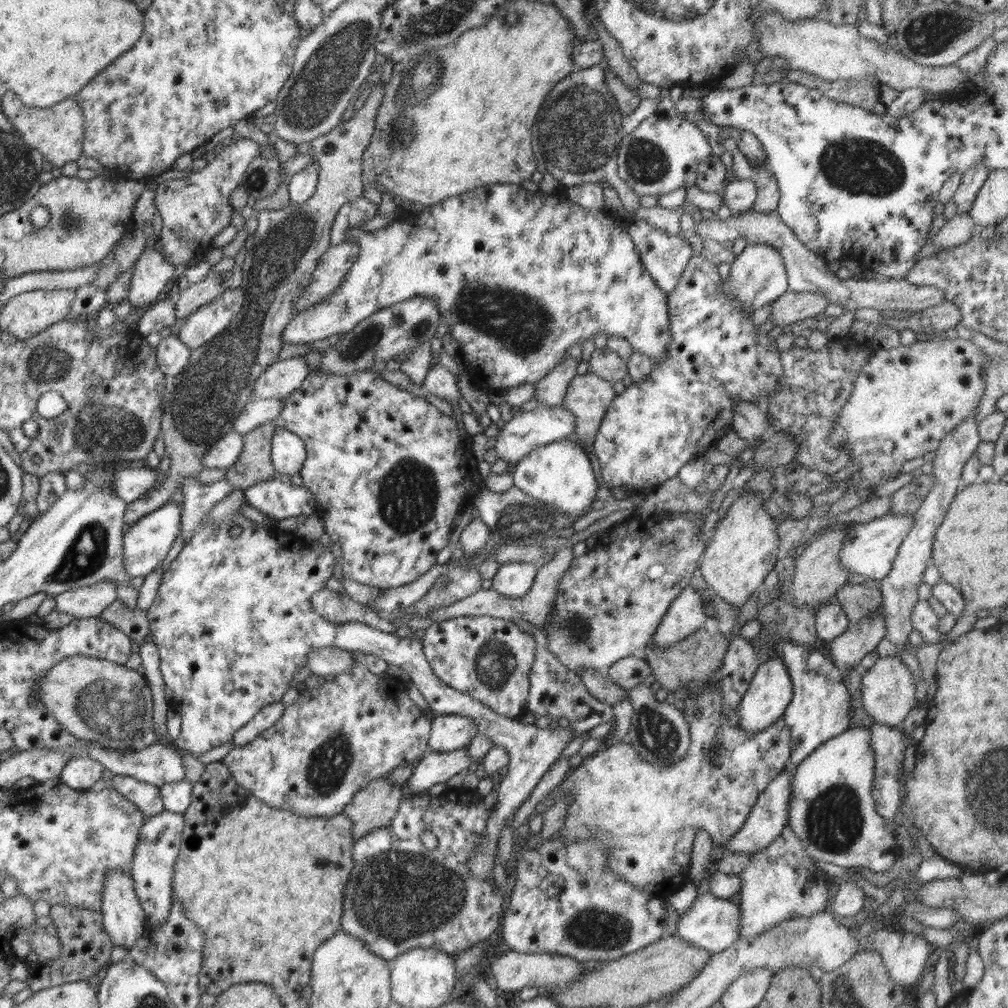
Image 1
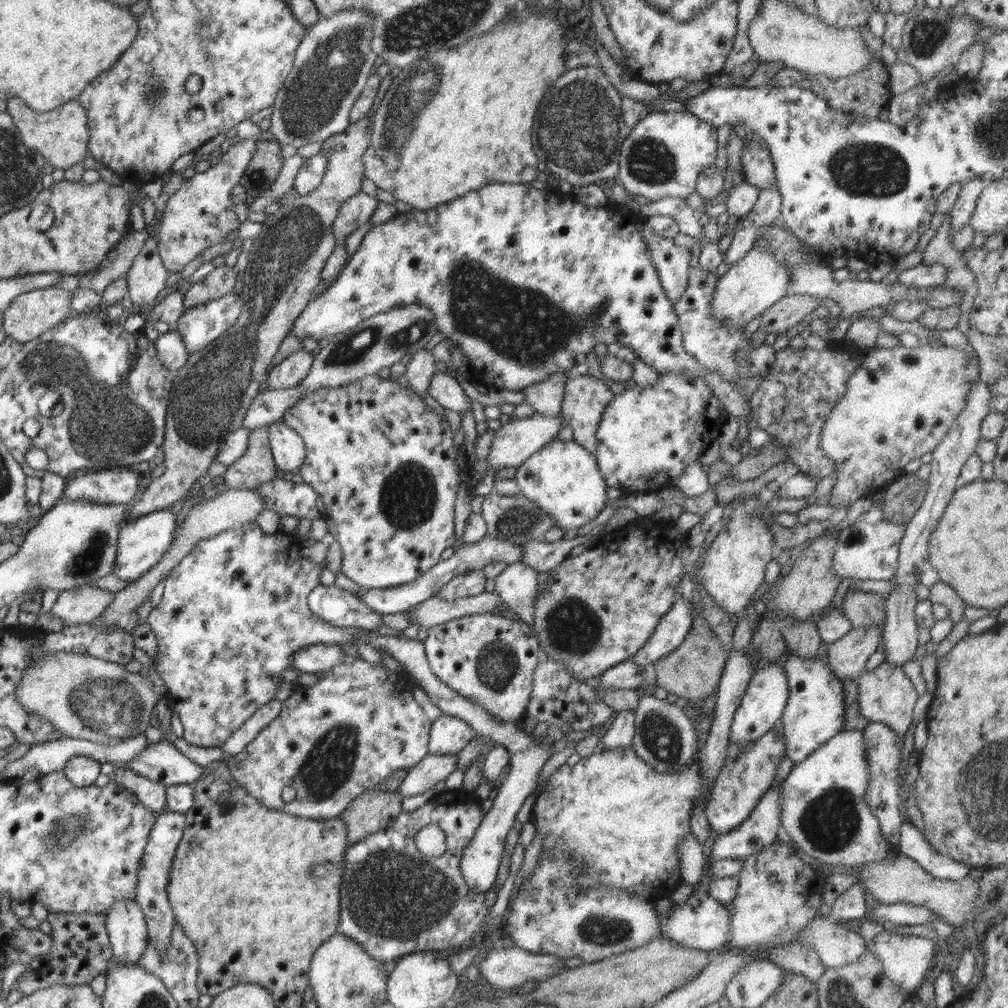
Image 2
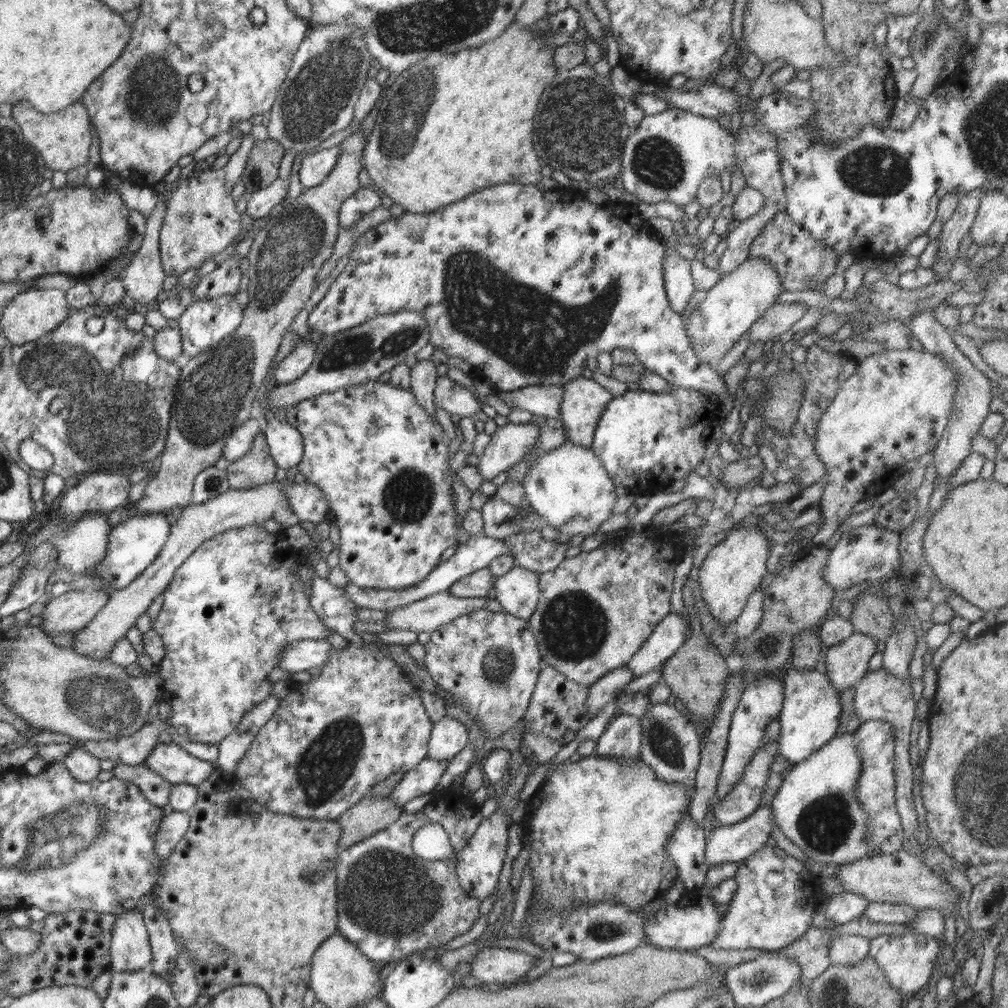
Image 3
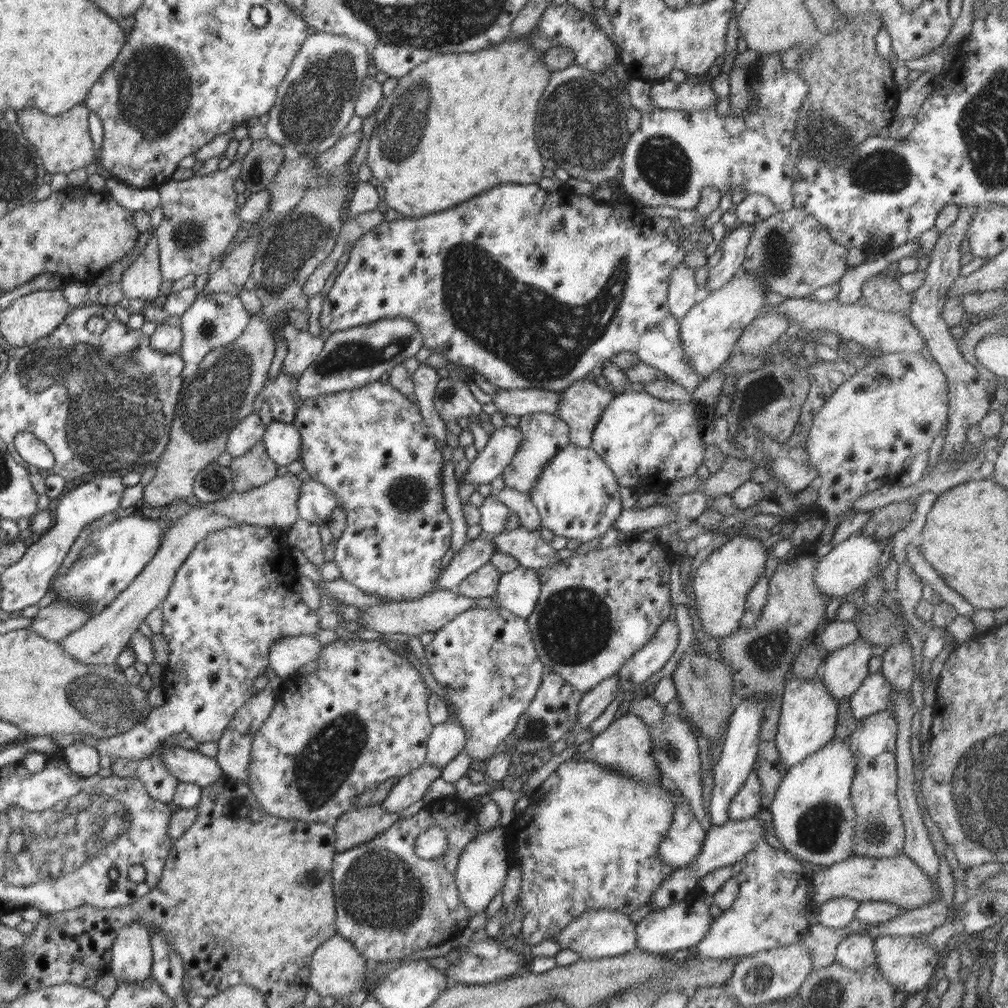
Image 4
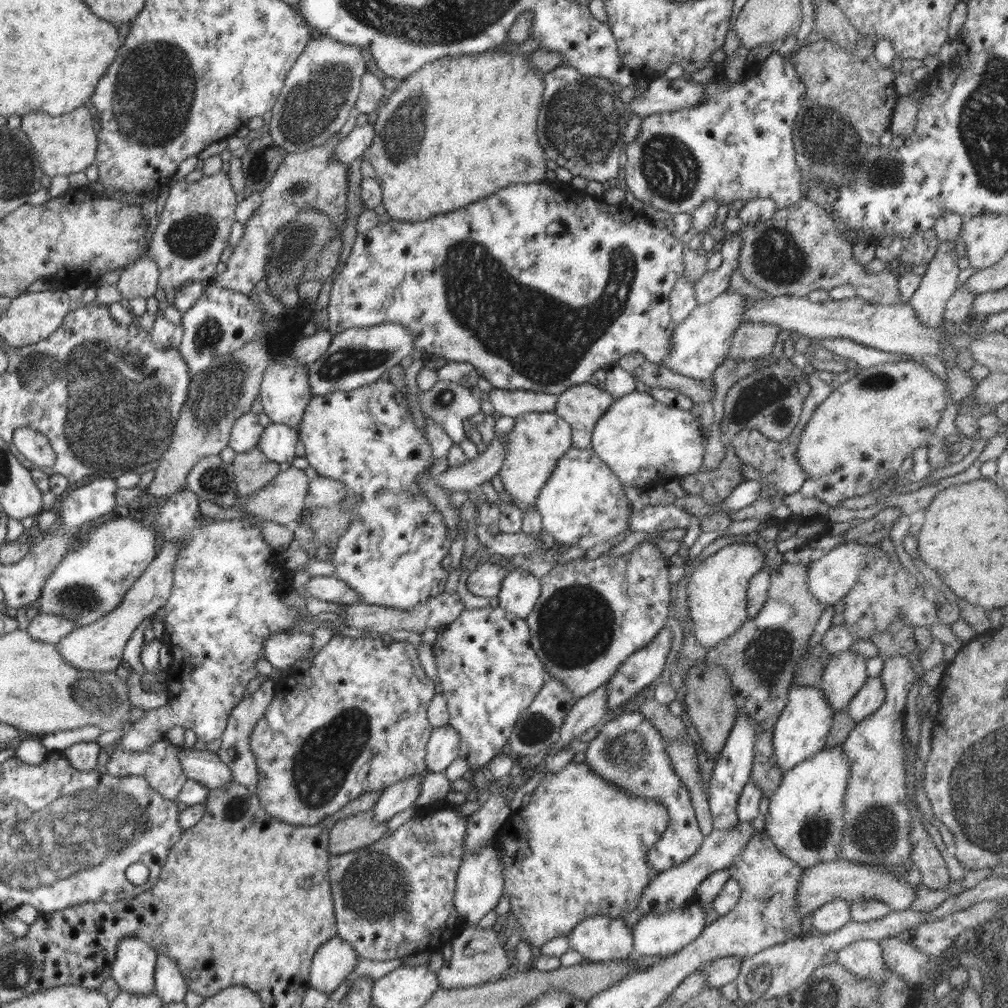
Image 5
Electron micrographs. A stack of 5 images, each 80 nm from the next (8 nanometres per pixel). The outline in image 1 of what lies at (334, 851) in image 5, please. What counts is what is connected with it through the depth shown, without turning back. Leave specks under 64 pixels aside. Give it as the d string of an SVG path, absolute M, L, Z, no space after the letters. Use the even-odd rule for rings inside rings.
M386 775L355 792L350 804L343 808L353 824L354 842L370 832L386 831L402 799L401 787Z

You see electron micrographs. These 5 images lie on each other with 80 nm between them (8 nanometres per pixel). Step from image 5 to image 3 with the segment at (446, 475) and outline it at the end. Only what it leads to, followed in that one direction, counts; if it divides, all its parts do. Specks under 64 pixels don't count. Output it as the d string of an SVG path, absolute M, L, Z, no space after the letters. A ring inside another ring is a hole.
M513 424L499 426L484 454L479 457L478 474L485 480L496 481L513 466L516 466L534 449L540 427L536 424Z

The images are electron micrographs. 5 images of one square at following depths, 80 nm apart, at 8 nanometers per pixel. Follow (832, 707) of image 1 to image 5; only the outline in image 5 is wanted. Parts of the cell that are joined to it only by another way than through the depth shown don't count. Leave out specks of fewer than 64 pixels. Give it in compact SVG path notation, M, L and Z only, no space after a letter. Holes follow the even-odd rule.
M792 684L786 706L774 725L772 744L778 766L787 771L824 748L833 721L834 710L819 687Z

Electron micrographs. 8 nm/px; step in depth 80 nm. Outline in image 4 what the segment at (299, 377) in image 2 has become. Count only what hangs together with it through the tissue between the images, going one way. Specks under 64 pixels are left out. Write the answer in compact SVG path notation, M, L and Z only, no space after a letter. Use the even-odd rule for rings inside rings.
M288 322L280 330L281 336L287 340L288 353L281 370L286 375L302 375L312 364L325 345L322 337L312 337L308 331L298 331Z

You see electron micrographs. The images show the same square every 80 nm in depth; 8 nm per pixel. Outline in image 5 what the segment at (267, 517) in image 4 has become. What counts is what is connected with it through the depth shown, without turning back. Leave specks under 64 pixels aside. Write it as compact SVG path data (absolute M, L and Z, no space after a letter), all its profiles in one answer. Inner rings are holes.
M291 466L286 471L280 471L267 485L264 485L264 488L247 496L245 499L238 498L237 503L241 503L248 515L258 517L260 521L270 521L291 527L305 508L308 487L309 480L304 471ZM166 541L160 554L156 555L138 580L126 591L120 605L96 622L74 628L62 640L59 640L55 645L64 664L68 662L70 666L77 669L98 672L114 671L120 667L124 646L132 636L132 632L143 620L150 615L153 616L159 608L162 608L171 595L174 563L180 551L180 543Z

